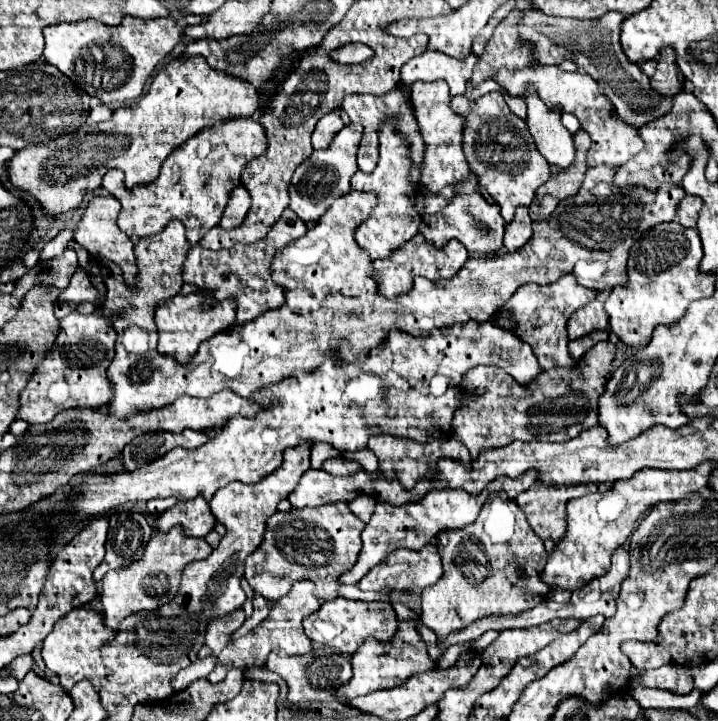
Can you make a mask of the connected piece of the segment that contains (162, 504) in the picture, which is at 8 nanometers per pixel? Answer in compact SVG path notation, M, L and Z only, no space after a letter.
M169 497L166 499L152 499L146 503L147 510L150 514L160 515L166 509L173 507L177 503L177 501L178 500L174 497Z

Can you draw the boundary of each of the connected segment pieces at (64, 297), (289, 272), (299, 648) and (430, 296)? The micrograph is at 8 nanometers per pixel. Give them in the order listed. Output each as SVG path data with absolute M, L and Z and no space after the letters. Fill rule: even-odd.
M78 269L70 281L70 285L60 293L60 301L72 301L72 303L82 303L82 301L96 301L98 291L92 287L86 271Z
M352 191L350 195L336 199L334 205L322 215L322 219L316 223L314 229L310 229L302 239L296 239L294 243L286 245L280 253L274 255L274 259L270 263L270 277L276 285L280 285L284 289L286 305L290 305L294 309L294 313L314 311L316 305L320 305L332 293L342 293L348 297L360 297L360 299L368 299L368 301L374 299L378 287L372 279L372 275L374 275L372 259L370 259L370 255L366 255L366 251L362 251L362 247L358 247L358 243L354 239L354 231L366 219L366 215L374 209L376 199L378 199L376 195L358 193L358 191Z
M302 581L294 583L294 587L290 589L288 595L280 597L274 605L274 609L270 611L270 615L254 629L250 631L248 635L240 637L240 639L234 639L230 641L224 651L218 655L218 661L216 661L216 667L214 671L206 677L210 683L218 683L226 677L226 673L232 669L232 667L240 667L240 669L246 669L246 667L252 667L252 665L258 665L262 667L266 663L266 655L272 651L272 649L282 649L286 651L288 655L302 655L306 651L312 649L312 643L310 639L304 635L304 629L302 629L302 619L308 617L310 613L318 611L320 603L318 599L314 599L314 595L308 593L310 587L306 587Z
M610 165L588 169L576 199L566 201L560 213L552 213L552 219L534 221L534 233L526 247L494 257L470 257L458 275L446 279L446 285L426 277L414 277L410 291L394 301L394 327L420 335L454 323L484 323L496 315L520 285L554 283L566 273L576 275L580 285L598 291L626 283L630 243L654 225L674 221L678 203L686 191L680 185L668 185L658 191L646 187L616 187L612 183L614 171L616 167ZM466 267L472 267L472 271Z

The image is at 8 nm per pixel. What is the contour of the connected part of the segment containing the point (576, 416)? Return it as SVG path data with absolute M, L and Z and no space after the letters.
M602 341L596 347L592 347L578 367L562 369L554 367L548 371L542 371L532 383L520 385L514 381L508 373L494 365L478 365L462 377L462 391L466 393L464 403L454 411L452 419L452 435L460 439L472 457L478 457L478 453L486 447L504 447L512 441L530 441L530 439L542 439L542 441L568 441L576 437L586 427L598 425L598 399L606 389L606 383L610 379L612 361L616 355L616 345L610 341Z

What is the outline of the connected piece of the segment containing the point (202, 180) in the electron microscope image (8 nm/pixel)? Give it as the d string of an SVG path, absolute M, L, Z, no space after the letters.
M230 119L202 131L202 135L194 135L194 139L188 139L182 147L174 149L162 163L158 179L148 185L130 191L124 187L122 171L108 171L104 189L122 203L118 227L130 239L140 239L162 231L170 219L180 219L186 227L188 241L192 245L198 243L208 229L220 223L232 189L240 185L244 165L262 155L262 151L266 151L262 125L256 119Z

